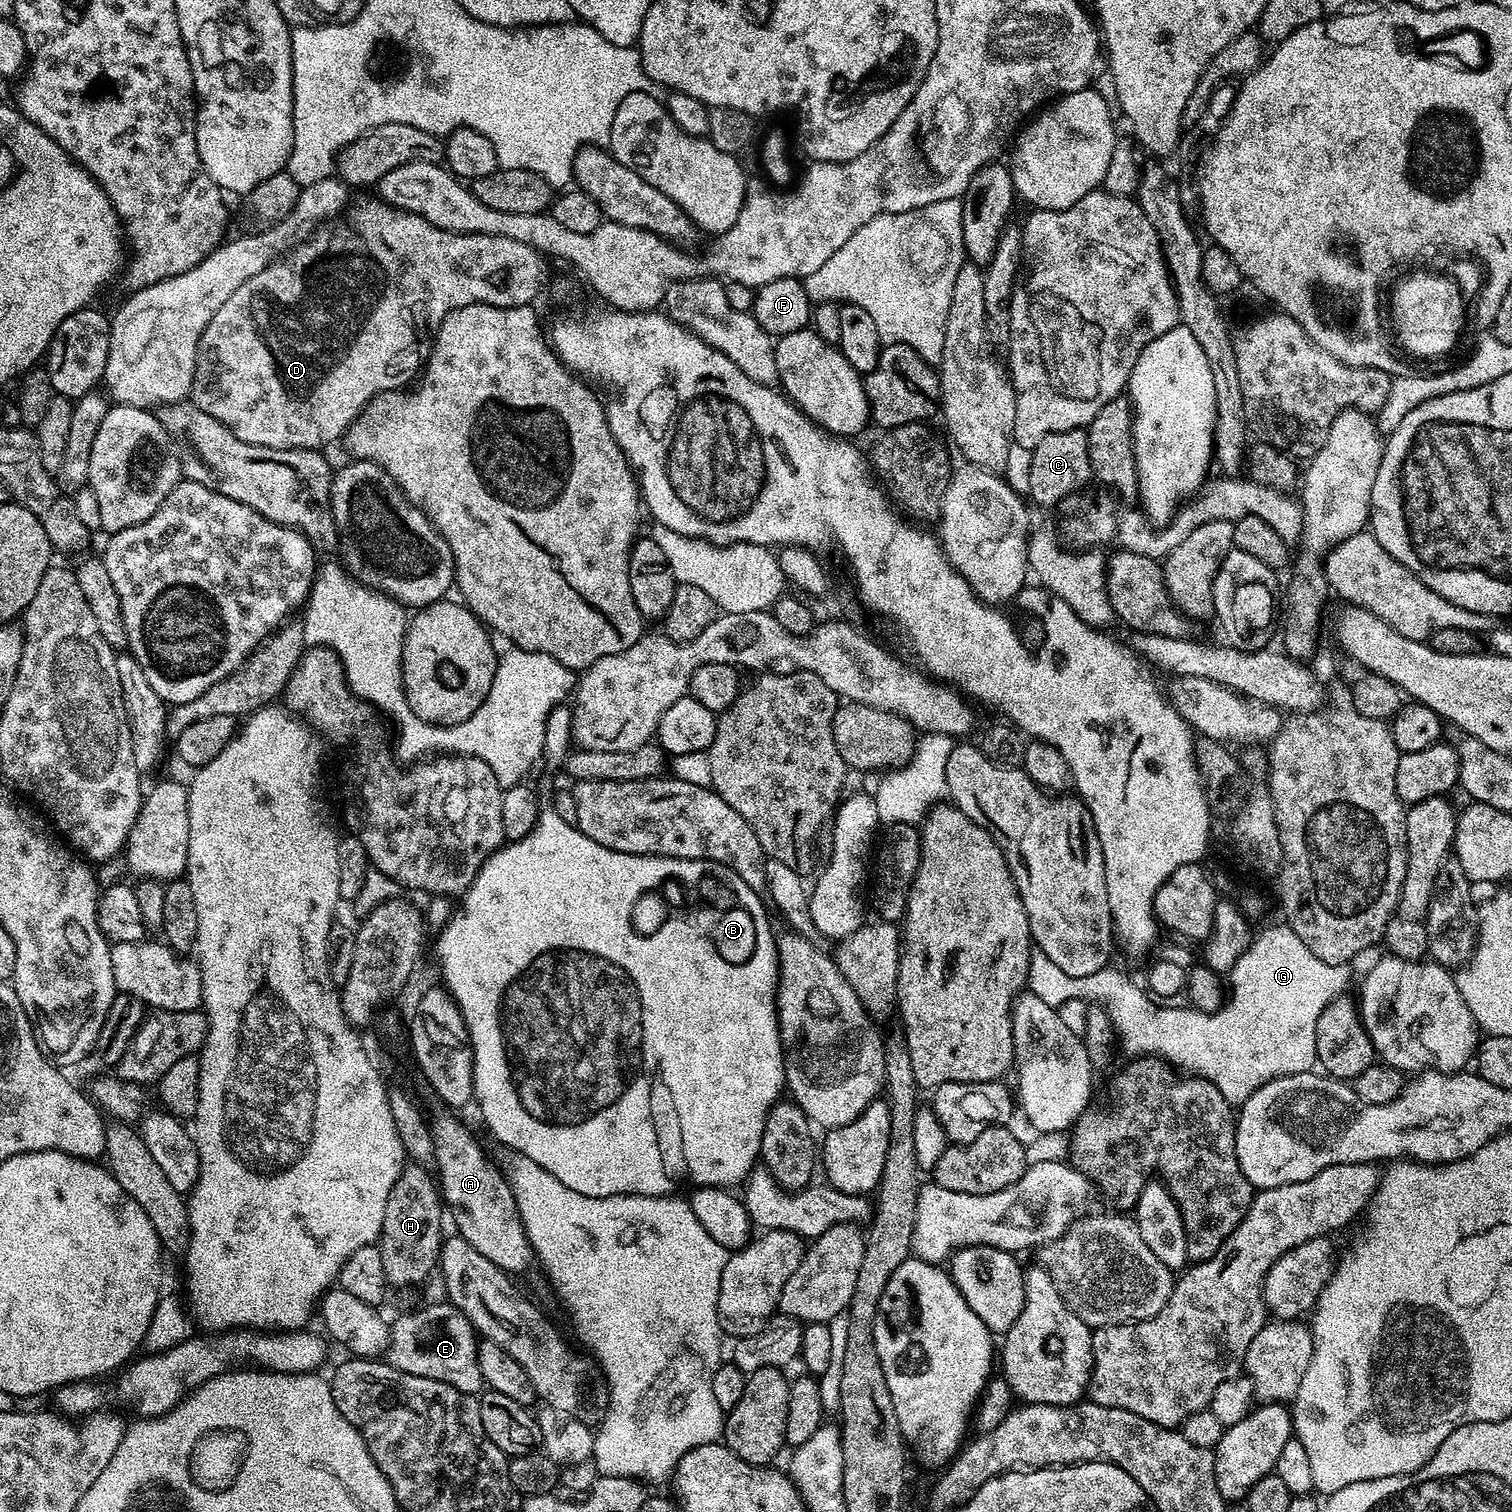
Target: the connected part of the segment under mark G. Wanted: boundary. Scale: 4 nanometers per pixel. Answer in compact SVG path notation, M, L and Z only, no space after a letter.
M1287 923L1272 924L1260 933L1255 933L1250 951L1234 962L1232 971L1226 980L1232 983L1230 995L1216 1012L1204 1013L1191 1006L1184 1008L1163 1008L1143 987L1141 989L1124 972L1114 966L1107 966L1088 977L1071 977L1059 966L1054 966L1044 952L1033 951L1028 971L1027 991L1033 992L1042 1002L1057 1009L1059 1004L1070 999L1082 999L1087 1002L1102 1002L1102 1007L1112 1020L1115 1039L1124 1047L1128 1058L1155 1056L1172 1065L1173 1069L1184 1074L1201 1076L1208 1080L1228 1099L1233 1106L1243 1104L1255 1088L1272 1080L1276 1076L1289 1076L1299 1072L1310 1072L1317 1067L1316 1027L1322 1010L1330 1001L1345 991L1352 980L1351 963L1327 965L1321 959L1310 954L1306 942L1294 934Z

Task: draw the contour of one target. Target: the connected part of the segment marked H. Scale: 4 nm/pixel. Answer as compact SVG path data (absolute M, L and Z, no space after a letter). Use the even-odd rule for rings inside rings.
M405 1163L386 1198L378 1247L382 1254L382 1270L386 1270L386 1278L393 1289L412 1288L438 1268L446 1208L437 1181L428 1171L423 1164Z

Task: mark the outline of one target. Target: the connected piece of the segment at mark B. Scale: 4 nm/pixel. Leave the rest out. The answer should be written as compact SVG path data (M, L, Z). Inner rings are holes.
M551 810L541 811L539 820L536 821L534 830L526 834L526 838L505 843L499 850L489 856L487 862L478 870L474 882L468 887L467 892L462 897L464 909L453 911L447 924L439 929L440 937L436 940L436 960L441 964L440 972L444 975L442 981L452 1001L460 1007L460 1013L464 1019L464 1025L468 1027L468 1042L472 1046L472 1094L475 1107L480 1107L480 1116L484 1119L486 1127L492 1131L492 1136L500 1144L505 1144L508 1148L513 1148L513 1153L530 1158L542 1166L542 1170L550 1170L562 1186L570 1186L570 1190L578 1190L578 1194L586 1194L590 1198L606 1198L607 1196L619 1196L627 1194L629 1196L667 1196L675 1193L679 1184L684 1184L689 1180L689 1185L698 1188L727 1188L731 1189L732 1184L743 1185L747 1181L748 1175L753 1168L757 1167L761 1159L760 1143L763 1132L752 1132L752 1136L744 1136L744 1128L748 1128L748 1112L752 1112L752 1124L756 1124L756 1108L760 1108L760 1125L766 1125L767 1114L777 1101L781 1099L782 1092L772 1092L772 1080L768 1084L756 1084L756 1080L748 1080L744 1076L744 1044L732 1044L732 1052L720 1060L724 1064L724 1072L716 1068L716 1076L712 1076L712 1084L708 1084L708 1076L688 1076L688 1016L692 1020L716 1020L712 1028L724 1028L724 1020L732 1016L732 1028L736 1028L736 1016L776 1016L776 993L778 991L778 973L780 962L776 958L777 937L772 936L772 928L768 925L768 912L764 909L761 893L754 891L732 868L727 868L725 864L719 864L713 860L683 860L682 858L670 858L669 856L639 856L638 854L622 854L610 850L606 846L598 846L594 838L586 838L575 824L562 822L558 814ZM668 876L680 876L680 880L688 880L688 928L684 924L656 924L656 916L660 912L652 912L652 908L660 908L660 900L652 896L652 888L660 884L660 880L668 880Z

